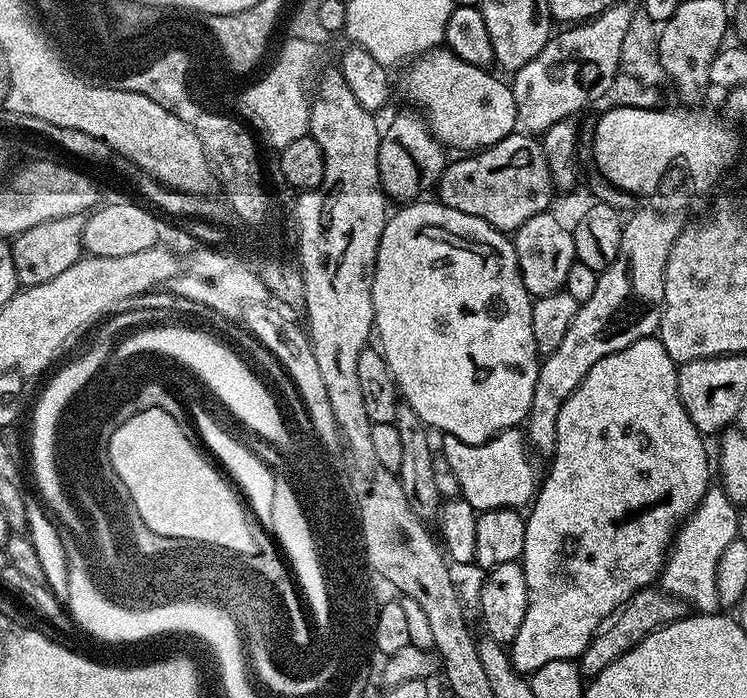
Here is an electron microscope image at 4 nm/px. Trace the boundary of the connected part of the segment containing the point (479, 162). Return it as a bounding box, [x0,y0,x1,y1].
[438,130,554,234]

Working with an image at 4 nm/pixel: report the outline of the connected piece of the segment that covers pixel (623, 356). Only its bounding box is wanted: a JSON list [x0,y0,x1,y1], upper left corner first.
[510,338,710,674]

